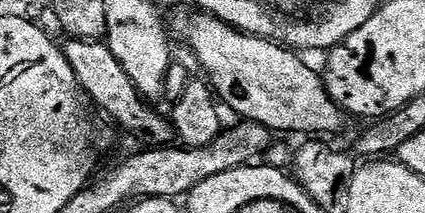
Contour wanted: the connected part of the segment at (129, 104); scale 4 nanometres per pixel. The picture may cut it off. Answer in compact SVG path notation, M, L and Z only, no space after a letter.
M68 38L62 44L63 56L69 61L81 89L90 97L92 104L103 111L115 123L120 123L125 130L144 139L147 145L163 145L176 138L175 128L170 118L158 115L152 104L144 99L143 94L129 79L129 73L121 69L117 57L108 49L106 42L87 42L83 39Z

